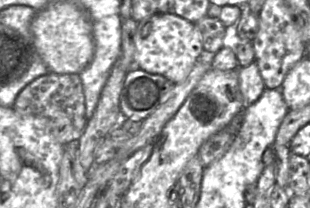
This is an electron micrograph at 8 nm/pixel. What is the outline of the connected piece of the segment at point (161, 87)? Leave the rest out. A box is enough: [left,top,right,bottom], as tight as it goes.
[119,67,176,121]

